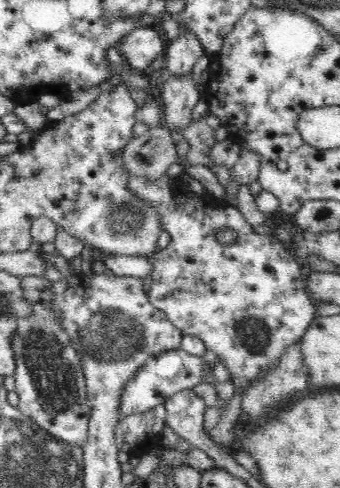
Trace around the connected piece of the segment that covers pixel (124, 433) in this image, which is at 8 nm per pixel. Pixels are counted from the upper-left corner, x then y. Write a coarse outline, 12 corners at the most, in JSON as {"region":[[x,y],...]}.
{"region":[[164,404],[115,429],[120,451],[141,457],[159,445]]}

